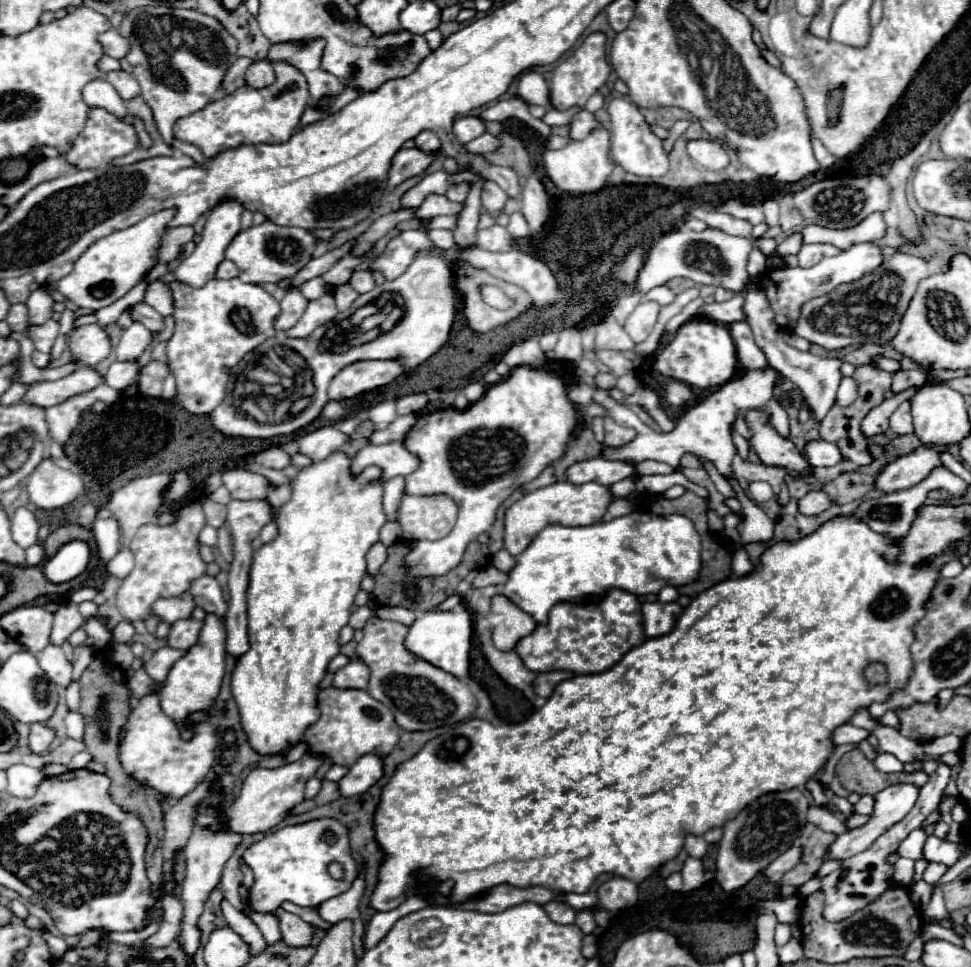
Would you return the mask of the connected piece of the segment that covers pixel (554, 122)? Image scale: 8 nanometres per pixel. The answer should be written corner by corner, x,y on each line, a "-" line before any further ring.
548,110
542,116
542,122
546,122
548,126
564,126
566,122
570,122
570,118
576,114
578,110
568,110
568,112
558,112
558,110

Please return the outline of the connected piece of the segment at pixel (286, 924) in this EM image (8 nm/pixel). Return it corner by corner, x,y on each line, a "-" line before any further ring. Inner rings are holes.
278,908
274,912
280,918
280,930
282,930
282,938
288,946
294,948
306,948
312,944
314,936
316,936
316,928
314,924
304,922
302,918
298,918
296,914
288,914
282,908

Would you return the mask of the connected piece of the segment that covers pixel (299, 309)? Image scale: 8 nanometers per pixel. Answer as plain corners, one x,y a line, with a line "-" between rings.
298,288
286,290
286,296
280,302
282,318
278,318
278,330
288,330
290,326
294,326
300,320
300,316
304,314
306,306
308,306
308,300
302,296
302,292

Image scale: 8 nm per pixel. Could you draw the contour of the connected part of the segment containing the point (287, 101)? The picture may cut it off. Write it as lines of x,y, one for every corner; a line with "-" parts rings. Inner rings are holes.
280,60
274,64
274,70
276,70
276,82
262,90
242,86
236,92
220,100
214,100
210,106
206,106
206,110
178,118
174,124
174,138
198,146
206,158
214,158
220,152
238,148
242,144
286,142
298,128
300,116
308,108
310,94
306,78
296,66

